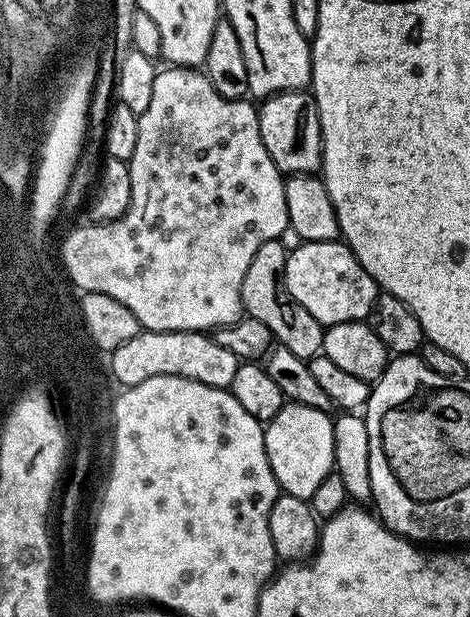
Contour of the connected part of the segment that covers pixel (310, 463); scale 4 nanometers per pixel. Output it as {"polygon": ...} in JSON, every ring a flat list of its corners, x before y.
{"polygon":[[286,401,273,419,264,423,264,427,267,460,271,464,271,472,275,472,278,487,286,494,308,500,321,481,334,473,333,418,319,408,307,408,307,404]]}

